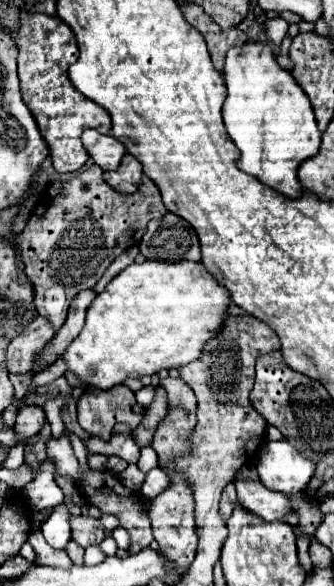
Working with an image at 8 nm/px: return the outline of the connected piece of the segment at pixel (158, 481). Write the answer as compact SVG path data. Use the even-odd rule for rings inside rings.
M156 467L156 469L152 469L152 471L146 473L146 479L144 479L142 487L140 487L140 493L146 499L154 499L158 493L162 493L168 487L168 483L170 483L168 475L160 467Z

